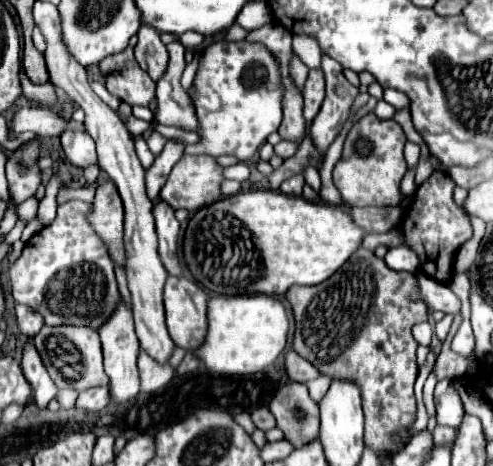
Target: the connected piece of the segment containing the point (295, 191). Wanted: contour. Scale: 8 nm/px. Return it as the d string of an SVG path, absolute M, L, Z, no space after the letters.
M293 175L291 179L281 183L281 193L285 193L285 195L301 195L303 185L305 185L303 175Z

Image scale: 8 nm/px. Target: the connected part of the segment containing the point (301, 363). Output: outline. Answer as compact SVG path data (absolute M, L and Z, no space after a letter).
M293 349L285 357L285 369L289 379L297 383L307 383L311 379L321 377L321 371L315 365L311 365L307 359L303 359L299 353L295 353Z

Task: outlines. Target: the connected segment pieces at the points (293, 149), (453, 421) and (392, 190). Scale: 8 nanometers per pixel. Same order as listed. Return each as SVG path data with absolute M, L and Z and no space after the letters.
M281 141L275 145L275 153L281 155L283 159L287 159L287 157L293 157L297 153L299 145L301 145L299 141Z
M439 381L435 387L435 407L437 407L437 423L459 427L465 407L459 397L459 391L451 381Z
M369 113L351 127L343 145L343 155L333 169L333 183L339 189L345 207L387 207L401 205L405 201L405 195L399 189L401 179L407 171L403 145L405 133L393 119L381 121L373 113Z

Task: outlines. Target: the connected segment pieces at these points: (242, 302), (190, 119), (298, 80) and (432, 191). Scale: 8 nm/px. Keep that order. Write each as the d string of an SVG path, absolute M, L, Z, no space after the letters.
M223 295L209 298L209 339L195 355L215 373L251 375L271 367L283 353L289 317L281 301L269 295Z
M175 41L167 45L169 65L163 79L157 83L157 121L161 125L181 127L185 131L199 131L197 113L191 97L181 89L181 73L185 69L185 47Z
M295 55L293 57L293 61L291 61L291 77L293 77L293 81L295 81L295 85L301 89L303 87L303 83L305 83L305 79L307 79L307 73L309 73L309 69L299 61L299 57Z
M435 171L423 185L417 187L413 201L403 213L401 223L387 233L365 235L363 247L375 251L379 245L387 249L407 245L419 257L419 269L431 279L447 285L453 275L455 251L459 251L459 247L473 235L469 215L453 201L453 189L455 189L455 181L447 173Z

